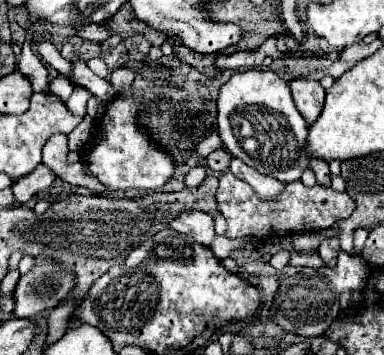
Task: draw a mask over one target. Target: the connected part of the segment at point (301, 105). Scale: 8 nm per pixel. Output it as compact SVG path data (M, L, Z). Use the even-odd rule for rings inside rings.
M294 78L290 80L290 92L294 98L296 108L304 116L308 124L312 124L324 106L324 88L316 80L304 80L304 78Z

